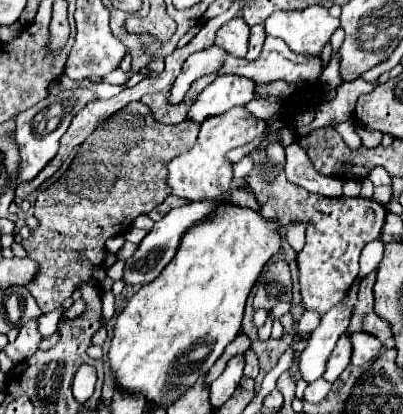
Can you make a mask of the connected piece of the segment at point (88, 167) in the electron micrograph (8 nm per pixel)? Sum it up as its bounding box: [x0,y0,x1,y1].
[23,101,199,313]

